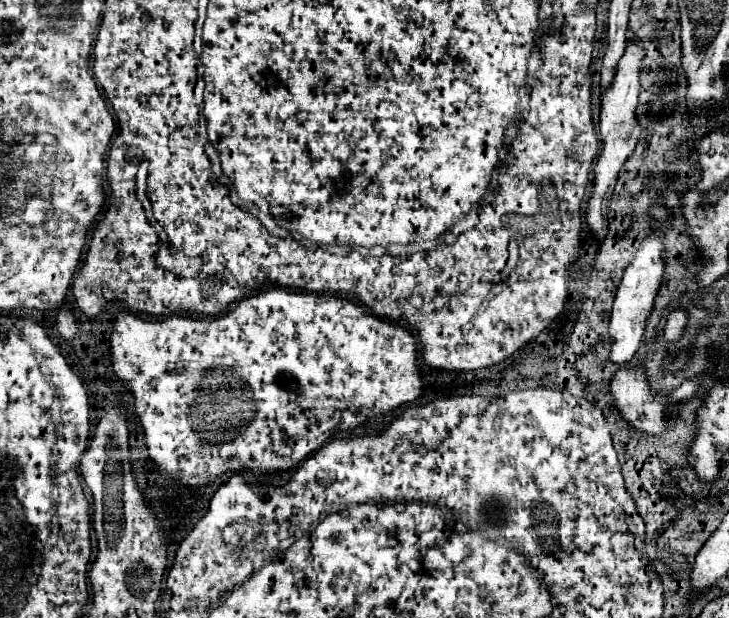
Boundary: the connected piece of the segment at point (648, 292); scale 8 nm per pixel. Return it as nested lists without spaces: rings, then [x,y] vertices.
[[[656,233],[642,239],[636,259],[628,265],[628,269],[624,271],[624,277],[618,285],[614,307],[612,307],[612,313],[610,313],[610,343],[612,343],[610,361],[612,363],[632,361],[632,357],[636,355],[636,351],[640,347],[642,333],[644,333],[646,321],[650,317],[654,299],[658,295],[658,289],[660,289],[660,281],[662,281],[662,275],[664,275],[664,263],[660,259],[660,253],[662,253],[660,241],[662,241],[662,235],[656,235]]]

